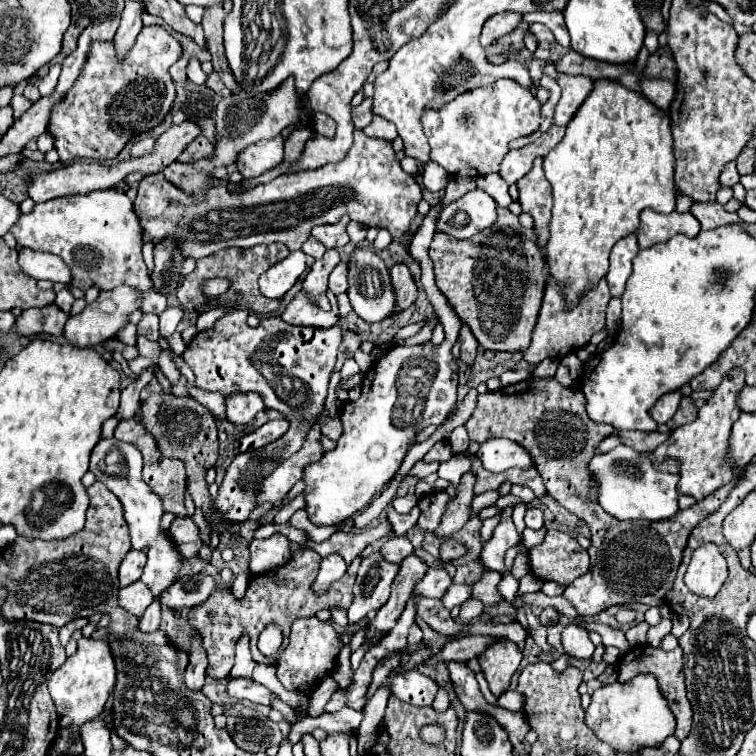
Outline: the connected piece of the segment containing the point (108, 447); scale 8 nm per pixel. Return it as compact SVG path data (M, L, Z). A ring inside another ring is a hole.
M101 438L97 442L97 446L91 452L91 466L89 470L95 474L95 478L99 482L103 482L123 504L125 510L125 520L129 524L129 532L131 532L131 544L133 548L149 548L149 560L145 564L141 582L147 584L153 592L153 596L157 598L169 584L175 582L179 568L185 564L175 548L175 544L171 542L171 538L167 536L167 532L163 532L159 528L161 516L163 516L163 502L157 494L151 492L151 488L143 482L141 478L141 452L127 442L121 442L117 438Z

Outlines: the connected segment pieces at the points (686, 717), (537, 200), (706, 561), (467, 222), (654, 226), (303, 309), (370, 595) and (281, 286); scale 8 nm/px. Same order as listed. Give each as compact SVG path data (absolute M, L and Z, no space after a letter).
M643 644L643 646L633 646L627 654L623 654L621 662L619 662L619 678L617 682L627 682L631 680L633 676L637 674L643 674L643 672L649 672L657 678L657 684L661 686L661 692L665 694L665 700L669 704L669 710L673 712L675 720L677 720L677 728L675 728L675 738L677 740L683 740L687 738L689 730L691 730L691 704L687 700L687 694L685 694L685 678L683 678L683 650L677 646L675 650L671 652L665 652L661 648L653 648L649 644Z
M535 158L531 172L525 174L517 182L517 188L519 188L519 200L517 202L523 206L523 212L533 216L535 232L539 234L539 246L545 248L547 234L549 234L553 194L551 194L549 182L545 180L541 162L543 162L543 158Z
M703 544L693 552L685 572L685 584L699 596L713 598L727 578L727 562L715 544Z
M475 188L441 210L437 232L445 232L457 240L467 240L495 222L495 208L495 200L481 188Z
M643 210L639 214L639 230L637 230L637 244L639 248L649 248L653 244L665 242L673 238L675 234L685 234L689 238L697 236L701 226L693 214L685 212L671 212L671 214L659 214L653 210Z
M327 290L327 298L329 298L329 304L331 304L331 310L323 312L309 300L309 296L305 292L297 294L295 300L291 300L289 306L283 310L281 320L285 320L287 324L293 324L293 326L329 328L329 326L337 324L339 312L337 312L337 298L333 296L333 292Z
M379 552L361 560L353 584L353 604L347 608L349 624L359 624L371 610L379 610L387 602L397 568L399 564L385 562Z
M291 252L283 262L271 266L259 278L259 290L265 298L283 298L283 294L297 282L297 278L305 272L305 254Z

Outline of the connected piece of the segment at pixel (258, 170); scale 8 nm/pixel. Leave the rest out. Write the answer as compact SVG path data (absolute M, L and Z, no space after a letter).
M279 134L277 138L257 142L253 146L247 146L239 156L237 156L237 170L245 178L257 178L263 172L275 168L283 160L283 136Z

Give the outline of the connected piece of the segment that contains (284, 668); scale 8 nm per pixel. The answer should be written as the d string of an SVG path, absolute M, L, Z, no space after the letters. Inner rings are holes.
M301 618L293 622L289 646L277 660L277 678L287 690L297 690L301 684L321 684L335 668L335 658L339 654L339 638L331 622L319 622L313 618Z

